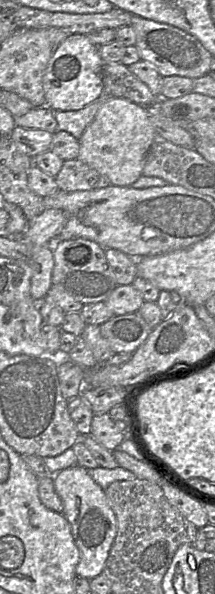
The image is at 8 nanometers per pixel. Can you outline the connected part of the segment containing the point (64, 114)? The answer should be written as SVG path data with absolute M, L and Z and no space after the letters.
M104 93L97 100L79 110L53 110L58 130L66 131L73 135L76 139L79 139L87 126L94 120L102 103L109 97L113 96L109 96Z

